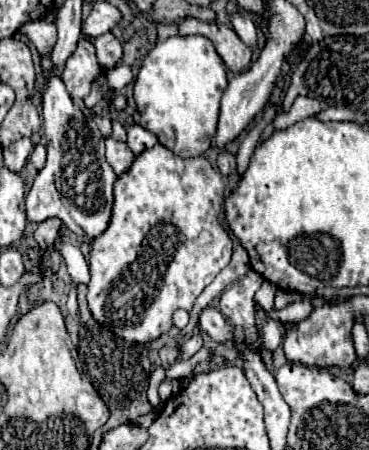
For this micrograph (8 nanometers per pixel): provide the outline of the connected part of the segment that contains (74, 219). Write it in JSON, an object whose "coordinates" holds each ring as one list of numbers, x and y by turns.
{"coordinates":[[41,58,43,70,49,72,49,80,43,90,43,118,45,118,45,140,47,140,47,164,43,170,35,176,35,182,25,198,25,210,29,222,43,222,47,218,57,218,67,226,71,232,75,232,81,240,93,240,99,238,105,232,105,226,109,226,109,218,113,216,113,186,117,182,117,174,113,174,113,168,105,160,105,140,99,132,97,124,83,114,79,106,73,104,69,92,65,90,63,80,51,72,53,64,51,58]]}

